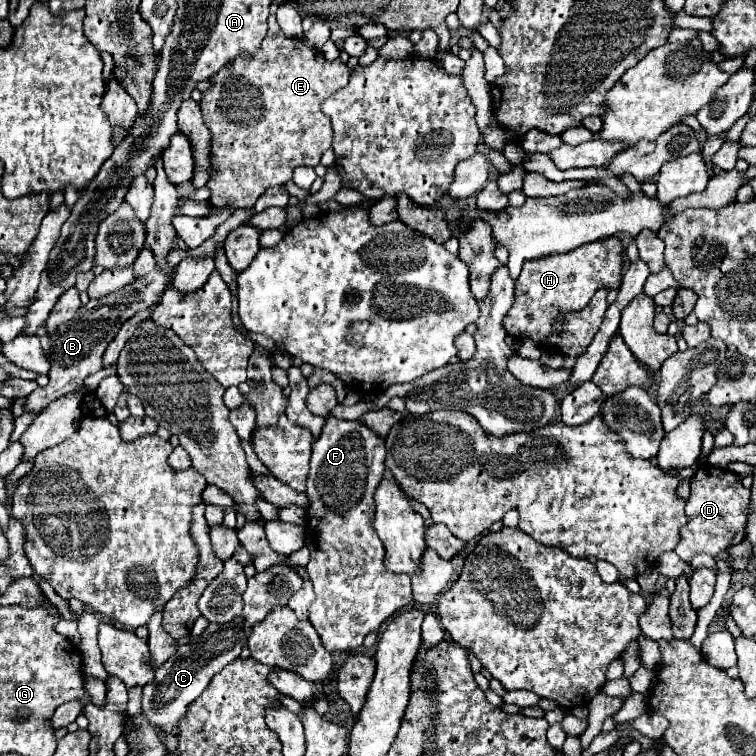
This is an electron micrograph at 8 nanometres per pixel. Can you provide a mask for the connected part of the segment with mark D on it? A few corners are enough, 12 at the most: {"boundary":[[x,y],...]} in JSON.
{"boundary":[[704,464],[692,476],[684,562],[746,538],[750,488]]}

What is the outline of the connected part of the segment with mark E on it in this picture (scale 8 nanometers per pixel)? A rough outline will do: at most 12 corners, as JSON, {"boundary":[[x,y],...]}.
{"boundary":[[282,32],[202,92],[210,204],[252,208],[332,144],[342,60]]}

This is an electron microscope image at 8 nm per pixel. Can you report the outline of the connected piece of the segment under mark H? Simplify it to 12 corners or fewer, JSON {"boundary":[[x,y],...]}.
{"boundary":[[618,238],[530,260],[504,318],[540,346],[560,312],[618,288]]}

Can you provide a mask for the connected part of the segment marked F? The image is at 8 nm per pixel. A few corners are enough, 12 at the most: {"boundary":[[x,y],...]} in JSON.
{"boundary":[[330,416],[314,442],[308,618],[356,650],[412,602],[372,528],[384,438]]}

